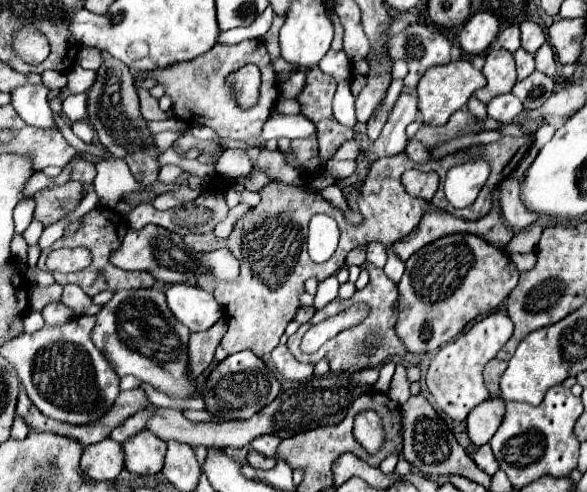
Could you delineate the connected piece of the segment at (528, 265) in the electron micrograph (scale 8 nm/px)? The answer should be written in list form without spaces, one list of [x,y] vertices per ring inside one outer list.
[[[529,252],[529,254],[511,254],[515,266],[519,268],[519,272],[525,272],[525,270],[531,270],[537,262],[537,256],[535,252]]]

